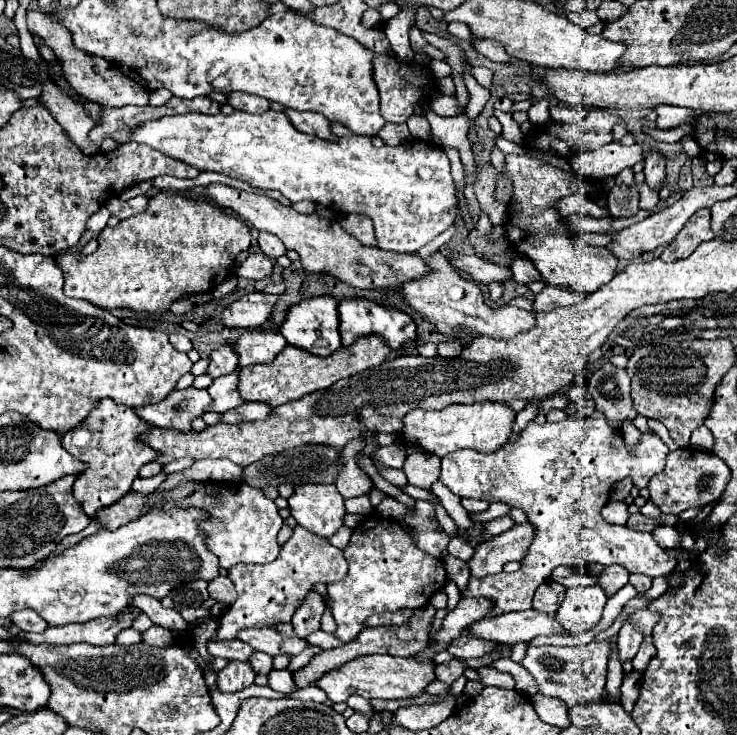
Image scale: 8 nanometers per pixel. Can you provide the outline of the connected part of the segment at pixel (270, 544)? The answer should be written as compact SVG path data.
M200 482L196 486L196 494L184 498L184 502L168 502L168 508L204 508L210 512L212 520L200 524L200 528L208 534L208 548L218 556L222 568L232 568L238 562L244 564L268 564L272 562L280 546L276 542L278 530L282 528L282 518L272 500L268 500L262 490L244 484L214 484Z

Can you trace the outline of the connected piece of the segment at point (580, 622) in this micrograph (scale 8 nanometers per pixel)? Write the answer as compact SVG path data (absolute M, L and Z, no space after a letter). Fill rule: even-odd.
M600 586L568 588L556 618L568 634L586 632L600 622L606 600L608 598Z

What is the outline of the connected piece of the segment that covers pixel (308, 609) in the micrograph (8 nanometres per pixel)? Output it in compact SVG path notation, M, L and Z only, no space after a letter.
M312 590L312 594L308 594L304 604L292 616L294 634L298 638L308 638L312 632L320 630L320 616L322 616L322 612L324 612L324 600L322 600L320 594L316 594Z

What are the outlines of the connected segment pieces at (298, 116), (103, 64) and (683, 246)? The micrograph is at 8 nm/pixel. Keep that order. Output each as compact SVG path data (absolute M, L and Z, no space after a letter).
M284 110L284 114L288 116L288 120L292 122L292 126L300 132L306 134L314 134L320 138L330 138L336 140L336 136L330 134L330 120L326 120L322 114L316 112L298 112L298 110Z
M28 10L26 12L26 22L28 22L30 34L40 38L44 46L54 50L54 54L60 60L60 66L64 70L66 80L72 84L72 88L78 94L86 96L88 100L92 100L100 106L126 106L126 104L144 106L144 104L148 104L148 92L138 82L134 82L132 78L122 74L116 66L110 66L104 58L96 58L94 54L86 54L86 52L76 48L76 44L72 42L72 34L68 32L66 26L62 26L60 20L56 20L54 10L52 12Z
M700 208L692 218L686 222L686 226L680 230L680 234L664 248L660 258L664 262L674 262L680 258L688 258L696 246L704 240L712 240L714 234L710 230L710 208Z

